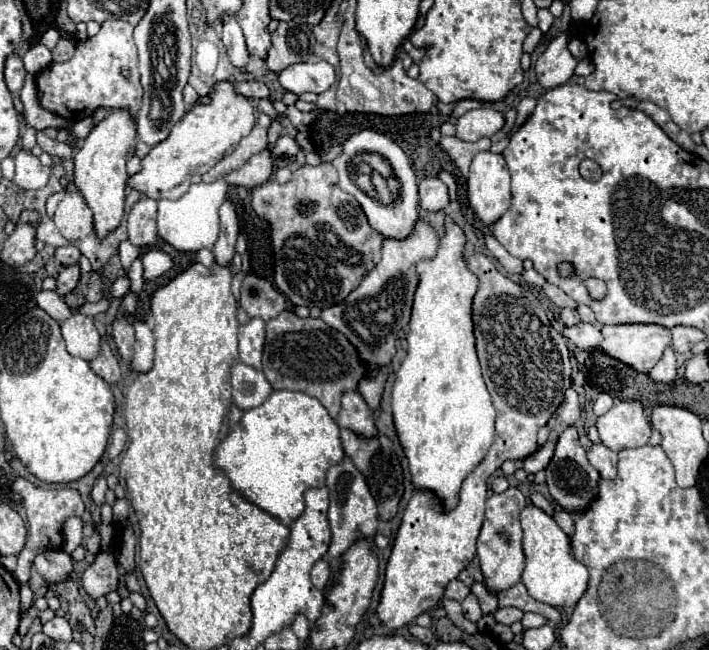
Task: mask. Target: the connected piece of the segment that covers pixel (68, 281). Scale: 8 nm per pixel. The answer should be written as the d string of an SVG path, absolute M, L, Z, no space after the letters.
M71 265L71 267L65 267L59 271L59 277L57 277L57 293L59 295L67 295L75 289L79 281L79 265Z

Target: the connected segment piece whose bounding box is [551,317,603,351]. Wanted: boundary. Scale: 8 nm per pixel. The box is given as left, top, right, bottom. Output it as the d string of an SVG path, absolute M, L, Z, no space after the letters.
M554 317L552 325L557 331L563 333L571 343L575 343L579 349L585 349L585 351L595 351L601 347L601 341L603 341L603 335L601 331L591 325L591 323L577 323L573 327L564 327L560 324L560 320Z

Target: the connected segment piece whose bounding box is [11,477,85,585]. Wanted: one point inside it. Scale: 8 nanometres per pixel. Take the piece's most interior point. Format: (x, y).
(46, 509)

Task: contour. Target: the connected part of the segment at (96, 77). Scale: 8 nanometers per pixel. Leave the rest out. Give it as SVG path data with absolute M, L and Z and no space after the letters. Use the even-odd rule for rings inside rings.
M121 19L105 21L95 37L75 43L75 55L69 61L51 61L41 73L37 73L35 83L41 105L69 123L93 115L99 107L127 109L131 117L135 117L137 109L141 109L143 87L139 83L133 25ZM123 69L129 71L129 79L121 75Z

